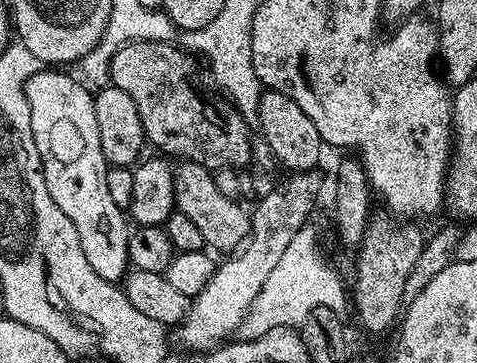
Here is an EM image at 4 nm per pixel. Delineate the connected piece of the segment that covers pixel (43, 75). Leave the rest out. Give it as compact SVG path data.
M41 67L25 84L27 103L31 107L31 135L39 151L41 174L51 191L51 199L55 199L63 215L75 223L83 253L93 270L103 279L117 283L130 268L131 225L107 192L107 171L111 166L103 155L99 139L94 94L76 76L73 78L71 74L61 72L65 71L57 67Z

